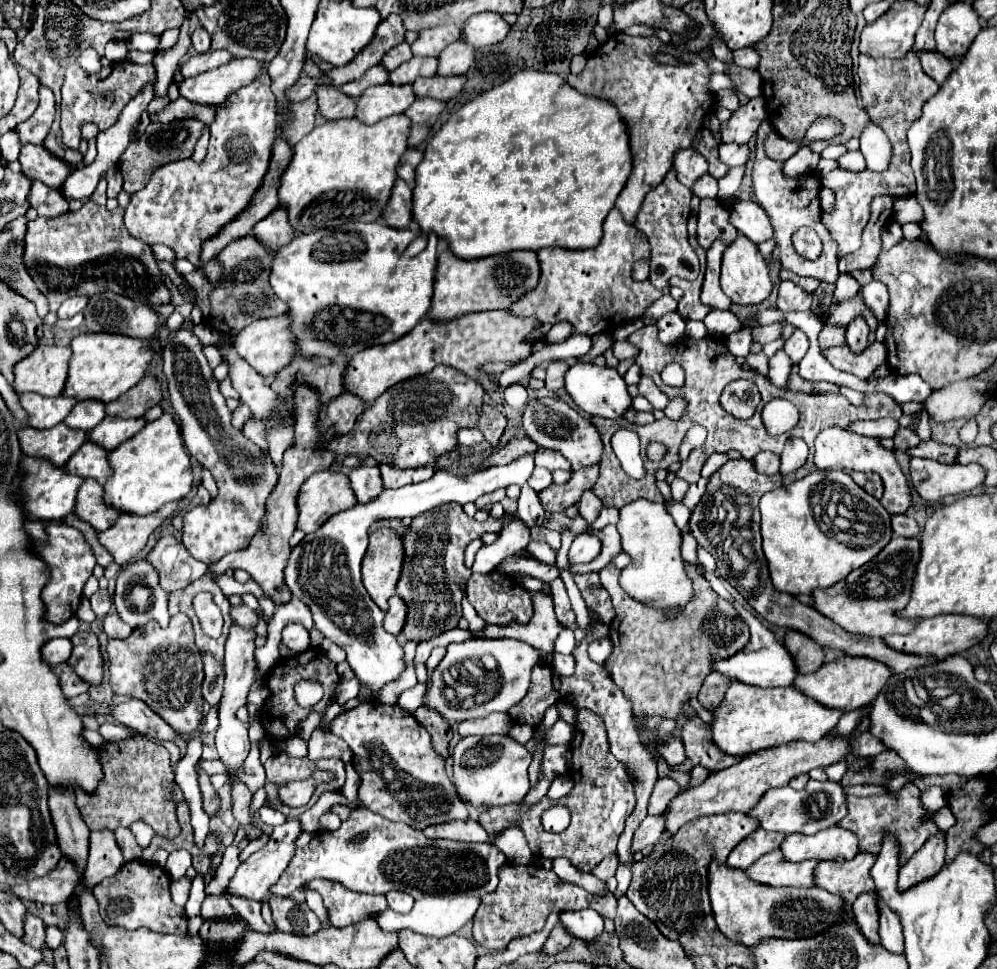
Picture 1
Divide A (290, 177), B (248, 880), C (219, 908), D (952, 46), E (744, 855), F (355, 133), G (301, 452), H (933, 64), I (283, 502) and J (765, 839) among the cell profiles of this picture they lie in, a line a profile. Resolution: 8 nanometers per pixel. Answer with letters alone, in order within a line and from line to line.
A F
B
C
D
E J
G I
H

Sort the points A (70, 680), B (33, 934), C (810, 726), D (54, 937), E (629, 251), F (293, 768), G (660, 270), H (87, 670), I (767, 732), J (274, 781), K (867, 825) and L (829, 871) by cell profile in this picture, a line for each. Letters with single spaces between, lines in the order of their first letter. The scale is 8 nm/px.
A
B
C I
D
E
F J
G
H
K
L

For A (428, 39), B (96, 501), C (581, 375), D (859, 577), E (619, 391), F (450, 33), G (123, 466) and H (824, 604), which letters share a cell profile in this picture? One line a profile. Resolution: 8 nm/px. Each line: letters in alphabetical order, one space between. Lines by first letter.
A F
B
C E
D H
G

